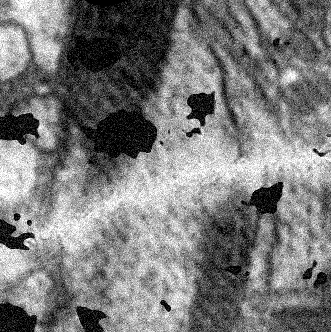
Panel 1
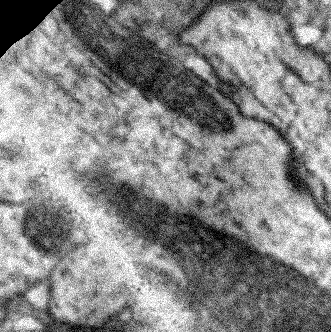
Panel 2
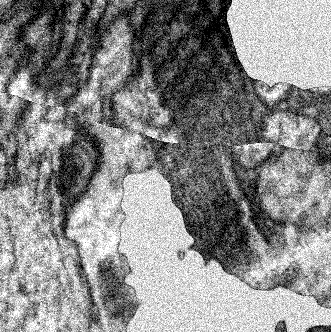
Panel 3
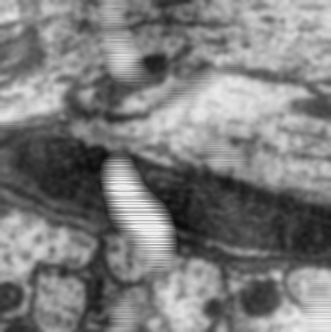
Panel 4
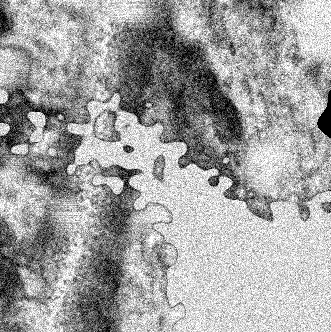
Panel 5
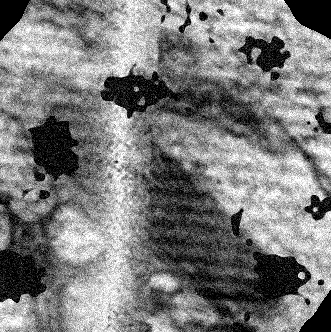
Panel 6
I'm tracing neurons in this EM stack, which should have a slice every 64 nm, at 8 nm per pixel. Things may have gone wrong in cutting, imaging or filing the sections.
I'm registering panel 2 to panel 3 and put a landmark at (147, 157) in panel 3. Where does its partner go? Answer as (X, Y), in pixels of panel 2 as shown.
(244, 228)

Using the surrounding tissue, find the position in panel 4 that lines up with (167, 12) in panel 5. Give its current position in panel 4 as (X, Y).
(33, 126)

